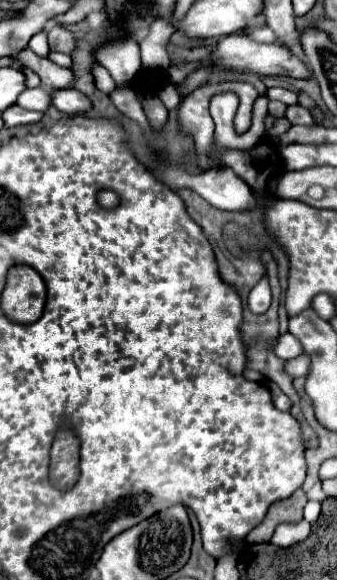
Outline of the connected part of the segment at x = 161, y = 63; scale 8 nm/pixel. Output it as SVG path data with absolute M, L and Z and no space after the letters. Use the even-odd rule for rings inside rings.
M163 20L153 22L153 28L149 30L149 36L141 42L141 64L143 70L165 70L171 62L165 52L167 40L175 32L173 26L169 26Z

